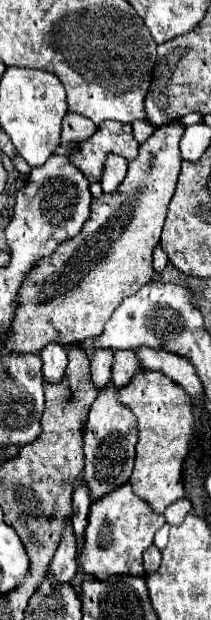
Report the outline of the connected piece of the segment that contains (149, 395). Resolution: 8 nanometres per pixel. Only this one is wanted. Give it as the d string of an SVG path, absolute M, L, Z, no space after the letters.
M141 371L127 387L119 391L119 401L131 407L139 423L139 443L135 455L135 469L129 483L141 499L145 499L157 513L163 513L171 501L183 497L181 463L187 455L193 437L193 411L187 391L171 381L161 371Z

